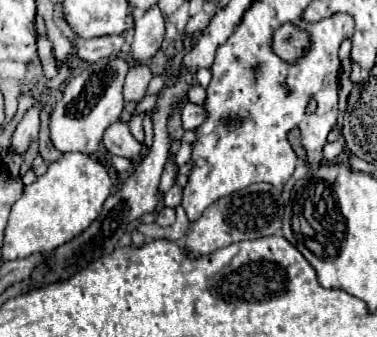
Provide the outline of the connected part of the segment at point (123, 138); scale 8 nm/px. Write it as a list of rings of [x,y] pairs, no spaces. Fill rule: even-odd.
[[[122,121],[112,123],[104,131],[102,143],[114,155],[120,155],[120,157],[126,157],[126,159],[132,159],[132,161],[138,161],[142,157],[142,145],[132,137],[128,125],[122,123]]]

